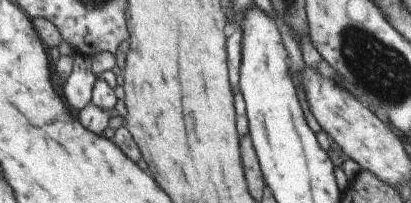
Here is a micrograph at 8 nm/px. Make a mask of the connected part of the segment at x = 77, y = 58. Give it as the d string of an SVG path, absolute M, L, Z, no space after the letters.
M72 55L70 74L62 86L63 100L74 110L82 110L91 102L91 90L97 77L90 72L91 59L82 55Z

